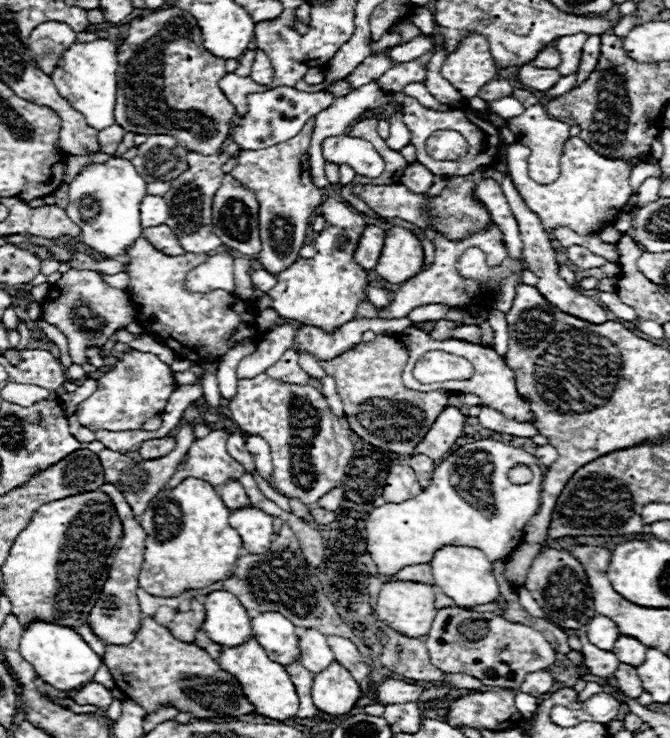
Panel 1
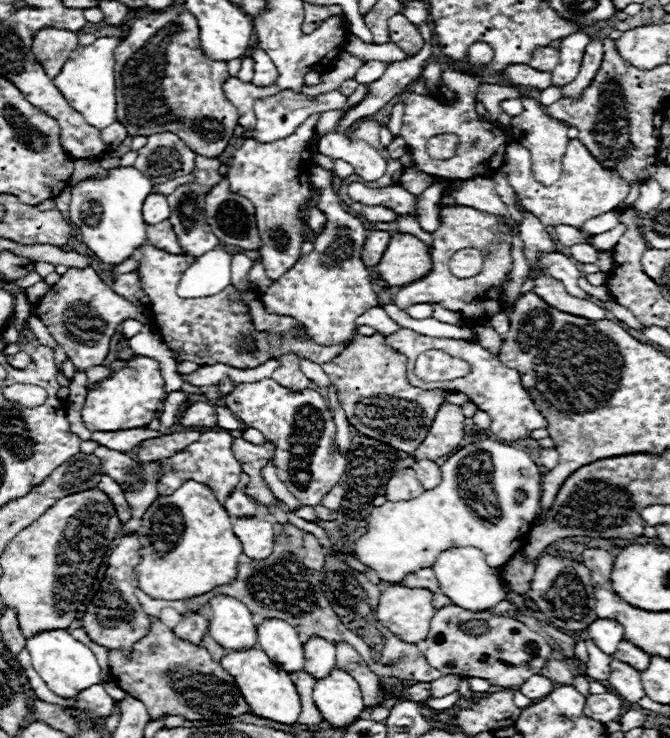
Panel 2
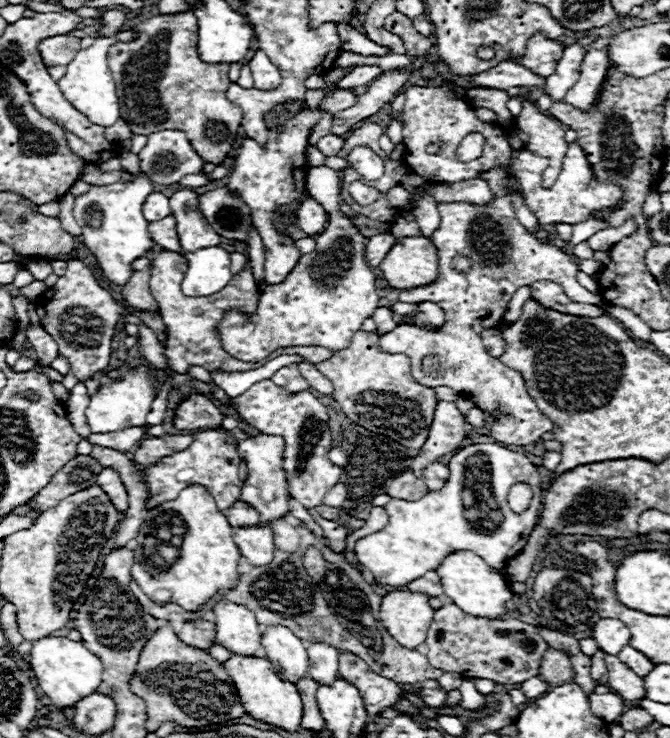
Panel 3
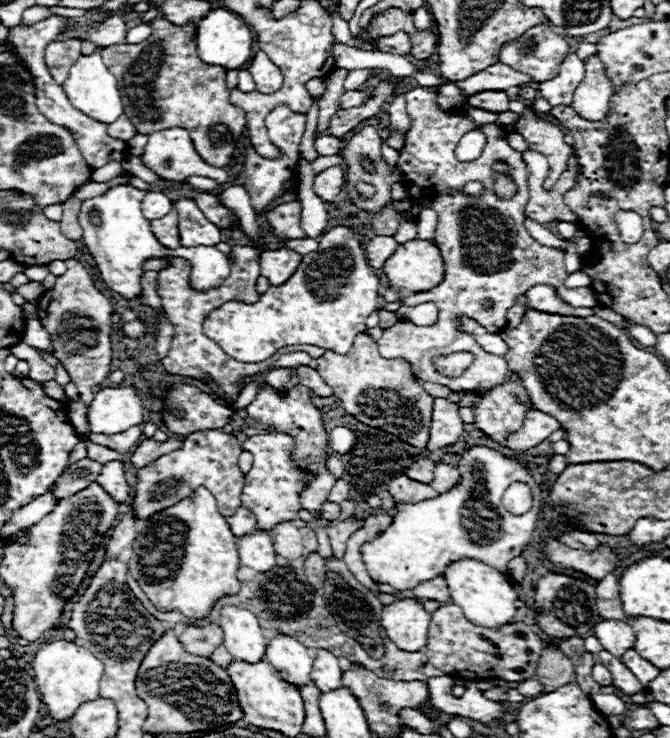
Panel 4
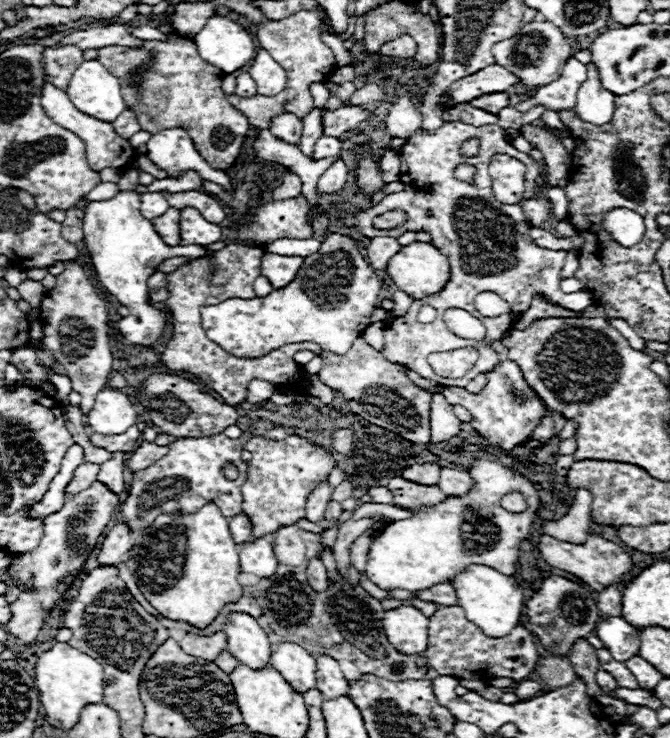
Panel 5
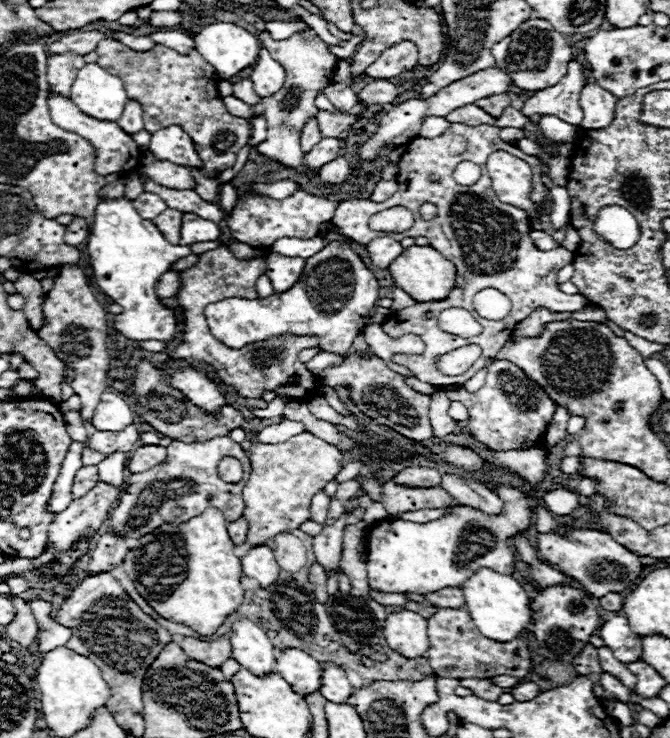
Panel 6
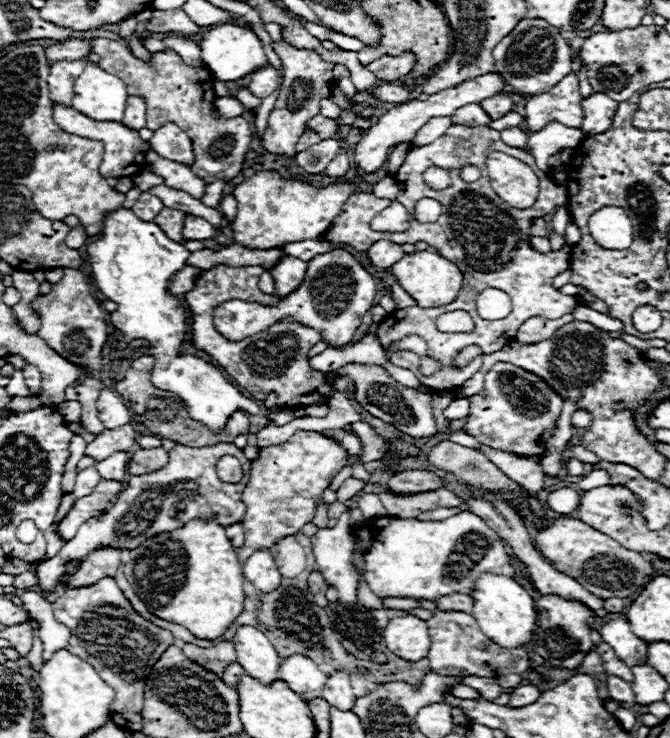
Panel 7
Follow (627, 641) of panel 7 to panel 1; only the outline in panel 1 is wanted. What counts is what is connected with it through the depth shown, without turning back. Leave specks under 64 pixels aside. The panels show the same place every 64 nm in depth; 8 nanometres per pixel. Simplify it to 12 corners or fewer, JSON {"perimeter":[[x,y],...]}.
{"perimeter":[[594,616],[586,628],[588,640],[612,650],[620,636],[606,616]]}

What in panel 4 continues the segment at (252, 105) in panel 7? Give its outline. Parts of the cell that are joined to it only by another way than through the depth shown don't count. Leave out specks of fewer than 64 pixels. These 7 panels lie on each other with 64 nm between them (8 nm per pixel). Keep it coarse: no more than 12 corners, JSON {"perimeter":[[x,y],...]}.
{"perimeter":[[240,70],[238,88],[242,92],[256,90],[248,70]]}

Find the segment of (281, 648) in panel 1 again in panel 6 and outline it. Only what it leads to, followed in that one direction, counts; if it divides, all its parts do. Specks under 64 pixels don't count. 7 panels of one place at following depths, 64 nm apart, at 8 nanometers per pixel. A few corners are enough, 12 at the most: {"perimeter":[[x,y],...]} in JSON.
{"perimeter":[[300,648],[278,650],[274,670],[300,696],[320,690],[320,664]]}

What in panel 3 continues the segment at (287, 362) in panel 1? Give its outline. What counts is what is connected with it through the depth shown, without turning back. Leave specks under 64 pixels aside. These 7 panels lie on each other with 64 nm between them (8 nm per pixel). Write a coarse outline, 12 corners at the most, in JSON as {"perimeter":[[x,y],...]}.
{"perimeter":[[298,364],[280,368],[272,378],[288,392],[308,390]]}

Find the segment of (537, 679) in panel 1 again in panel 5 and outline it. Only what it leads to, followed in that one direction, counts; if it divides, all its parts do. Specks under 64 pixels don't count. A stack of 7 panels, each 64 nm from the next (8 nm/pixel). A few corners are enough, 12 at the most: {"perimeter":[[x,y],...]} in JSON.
{"perimeter":[[524,680],[514,692],[520,700],[530,700],[542,692],[534,680]]}

